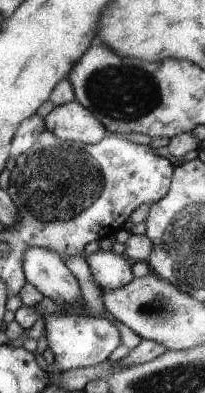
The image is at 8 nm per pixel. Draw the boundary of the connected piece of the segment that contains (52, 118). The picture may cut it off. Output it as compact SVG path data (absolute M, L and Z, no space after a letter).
M71 101L58 107L54 107L44 118L46 130L56 133L61 139L68 141L79 141L86 145L99 143L108 134L104 123L88 108L79 101Z

